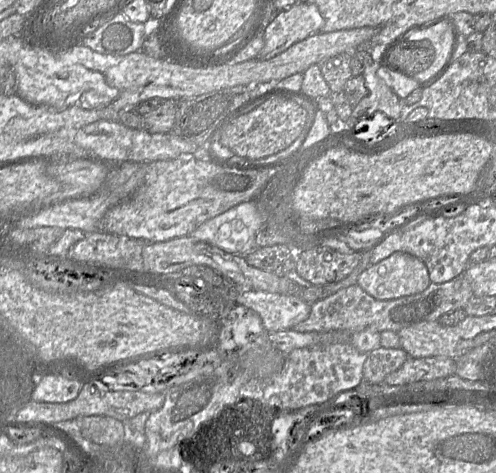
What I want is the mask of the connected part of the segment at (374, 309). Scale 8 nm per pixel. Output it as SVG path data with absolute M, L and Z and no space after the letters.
M464 272L444 283L430 283L422 292L396 299L378 300L365 292L358 284L340 289L336 293L311 304L306 320L295 325L297 332L359 332L362 330L390 330L398 332L404 327L422 321L438 320L446 312L464 308L474 296Z

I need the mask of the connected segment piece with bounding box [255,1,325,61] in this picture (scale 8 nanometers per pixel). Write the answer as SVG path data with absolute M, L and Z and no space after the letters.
M299 1L277 17L264 29L264 47L255 59L264 61L284 52L297 42L322 32L325 20L313 3Z

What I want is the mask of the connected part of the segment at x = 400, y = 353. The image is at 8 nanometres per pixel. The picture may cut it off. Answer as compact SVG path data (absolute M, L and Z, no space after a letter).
M379 346L368 353L363 366L363 380L381 383L388 374L400 368L407 358L408 353L402 348Z

